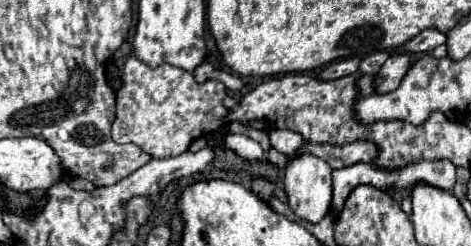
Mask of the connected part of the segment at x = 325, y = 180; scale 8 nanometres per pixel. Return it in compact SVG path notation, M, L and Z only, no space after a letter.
M312 154L296 156L294 160L288 162L288 166L284 170L284 190L286 190L286 196L288 196L288 206L296 212L296 216L316 224L330 210L330 202L332 202L332 168L328 168L328 164L324 160L320 160L320 158L312 156Z

